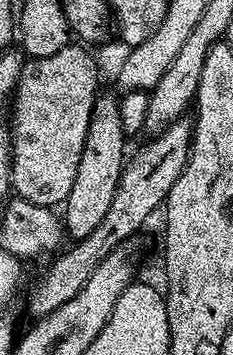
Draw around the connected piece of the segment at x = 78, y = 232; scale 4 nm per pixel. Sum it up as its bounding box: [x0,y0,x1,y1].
[62,93,126,240]

